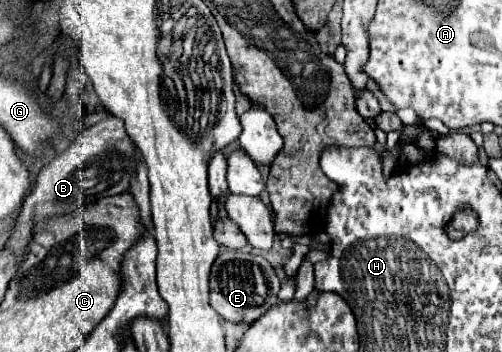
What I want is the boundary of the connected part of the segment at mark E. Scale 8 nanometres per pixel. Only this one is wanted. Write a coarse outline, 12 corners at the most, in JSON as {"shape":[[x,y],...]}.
{"shape":[[222,250],[210,304],[232,324],[252,324],[278,304],[272,264]]}

